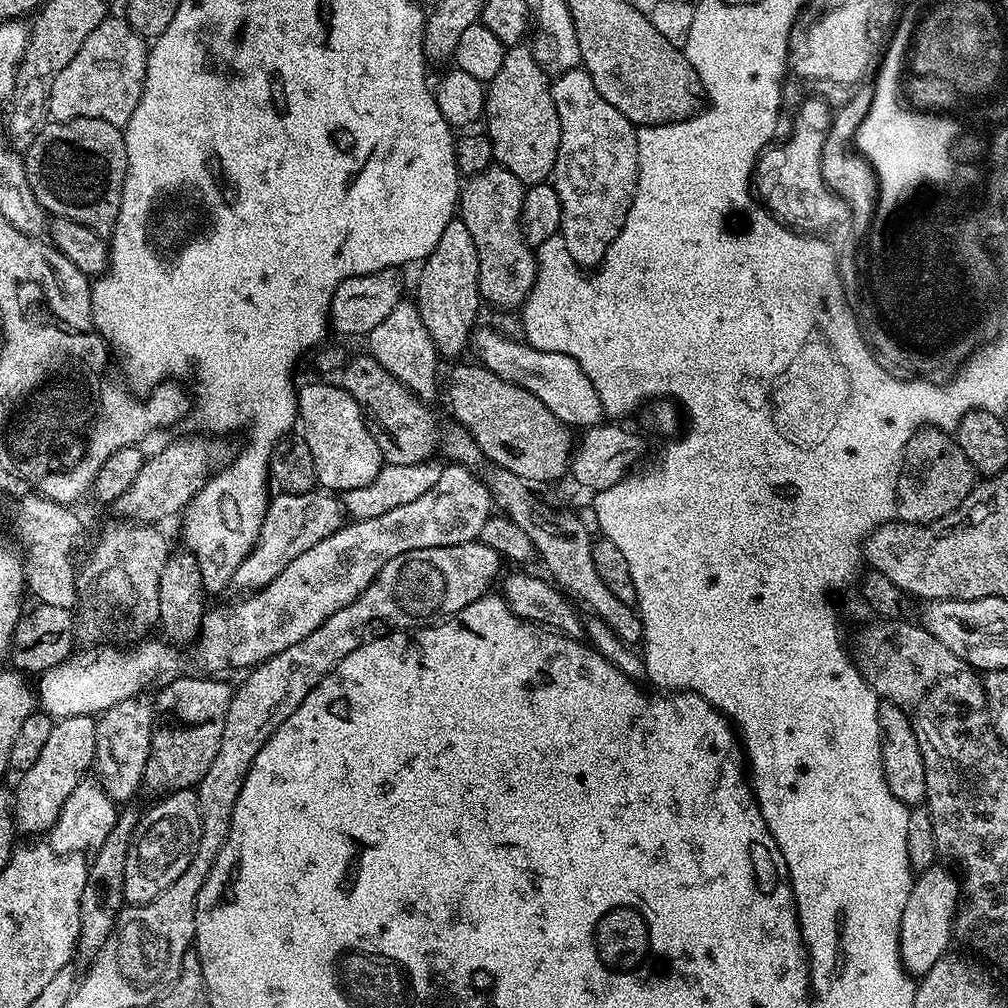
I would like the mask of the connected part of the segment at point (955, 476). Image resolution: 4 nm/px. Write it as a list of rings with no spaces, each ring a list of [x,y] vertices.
[[[923,427],[905,447],[897,482],[896,516],[906,524],[932,524],[950,514],[978,483],[978,473],[947,431]]]

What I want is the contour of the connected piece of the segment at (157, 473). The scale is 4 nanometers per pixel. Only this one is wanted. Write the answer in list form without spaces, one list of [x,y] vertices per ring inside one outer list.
[[[196,434],[193,440],[176,440],[166,445],[161,452],[149,455],[142,470],[138,470],[138,478],[134,478],[130,490],[126,490],[126,494],[116,500],[114,511],[120,515],[117,517],[128,522],[160,522],[156,520],[164,520],[167,516],[179,517],[225,459],[216,440],[219,439]]]

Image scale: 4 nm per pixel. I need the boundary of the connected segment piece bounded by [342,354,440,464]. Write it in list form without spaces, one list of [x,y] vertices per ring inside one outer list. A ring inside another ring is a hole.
[[[370,354],[356,356],[347,361],[342,370],[344,380],[342,387],[358,402],[358,406],[364,412],[364,419],[368,421],[368,429],[378,442],[378,450],[381,457],[387,463],[421,463],[431,460],[437,454],[436,447],[440,444],[440,432],[436,429],[436,420],[427,403],[417,396],[413,396],[407,388],[382,366]]]

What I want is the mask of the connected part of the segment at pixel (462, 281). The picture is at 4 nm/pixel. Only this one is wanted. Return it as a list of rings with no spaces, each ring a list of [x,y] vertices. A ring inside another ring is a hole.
[[[453,218],[446,230],[442,230],[438,246],[434,246],[421,268],[424,269],[416,284],[415,306],[422,314],[422,322],[426,322],[426,330],[430,330],[430,338],[434,338],[439,355],[444,358],[456,356],[469,347],[470,337],[478,324],[476,315],[482,309],[478,250],[474,250],[474,238],[470,238],[470,230],[466,230],[459,218]]]

